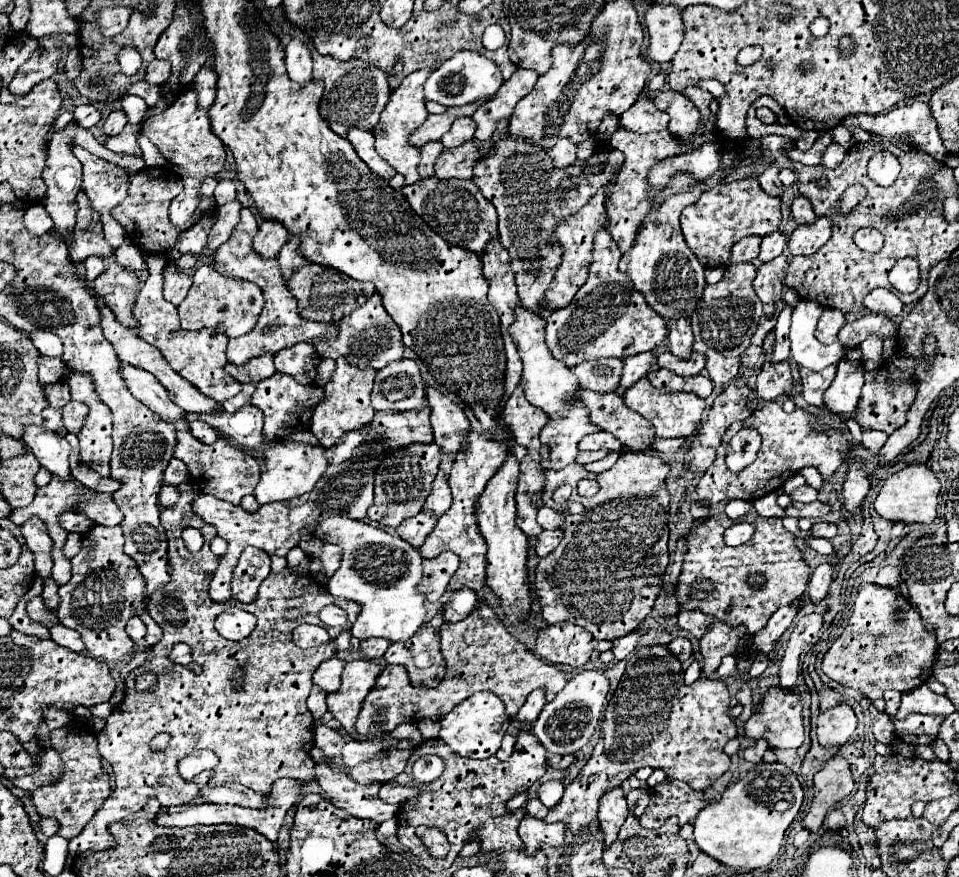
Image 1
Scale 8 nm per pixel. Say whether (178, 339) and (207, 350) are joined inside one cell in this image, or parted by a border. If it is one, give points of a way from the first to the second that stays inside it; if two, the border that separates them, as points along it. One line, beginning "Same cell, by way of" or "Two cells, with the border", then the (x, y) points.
Same cell, by way of (193, 347)

